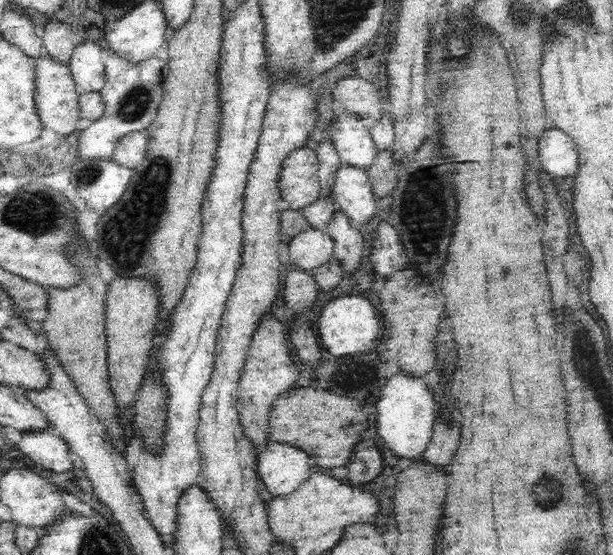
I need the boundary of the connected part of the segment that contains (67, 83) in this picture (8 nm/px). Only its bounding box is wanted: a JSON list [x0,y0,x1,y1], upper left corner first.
[36,57,81,136]

